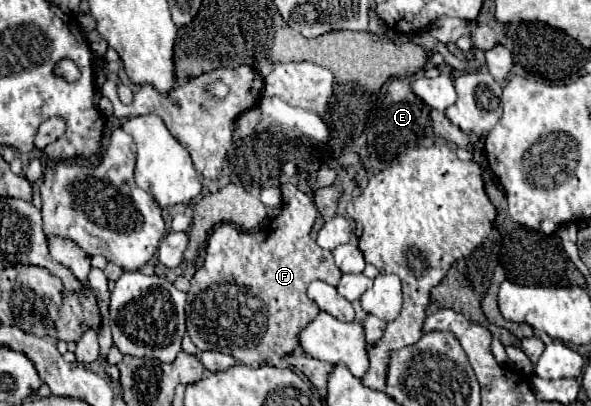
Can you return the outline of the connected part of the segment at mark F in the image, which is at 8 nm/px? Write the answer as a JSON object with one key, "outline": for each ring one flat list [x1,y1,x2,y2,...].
{"outline":[[291,183,281,185,281,193,283,211,265,231,249,233,231,223,223,223,209,237,205,263,191,279,185,307,187,333,199,351,227,353,249,367,279,365,279,361,299,345,299,331,303,331,303,327,307,327,319,315,319,307,305,295,307,285,315,279,321,279,329,285,339,283,341,271,335,267,331,251,321,249,311,239,311,227,317,217,315,203]]}

